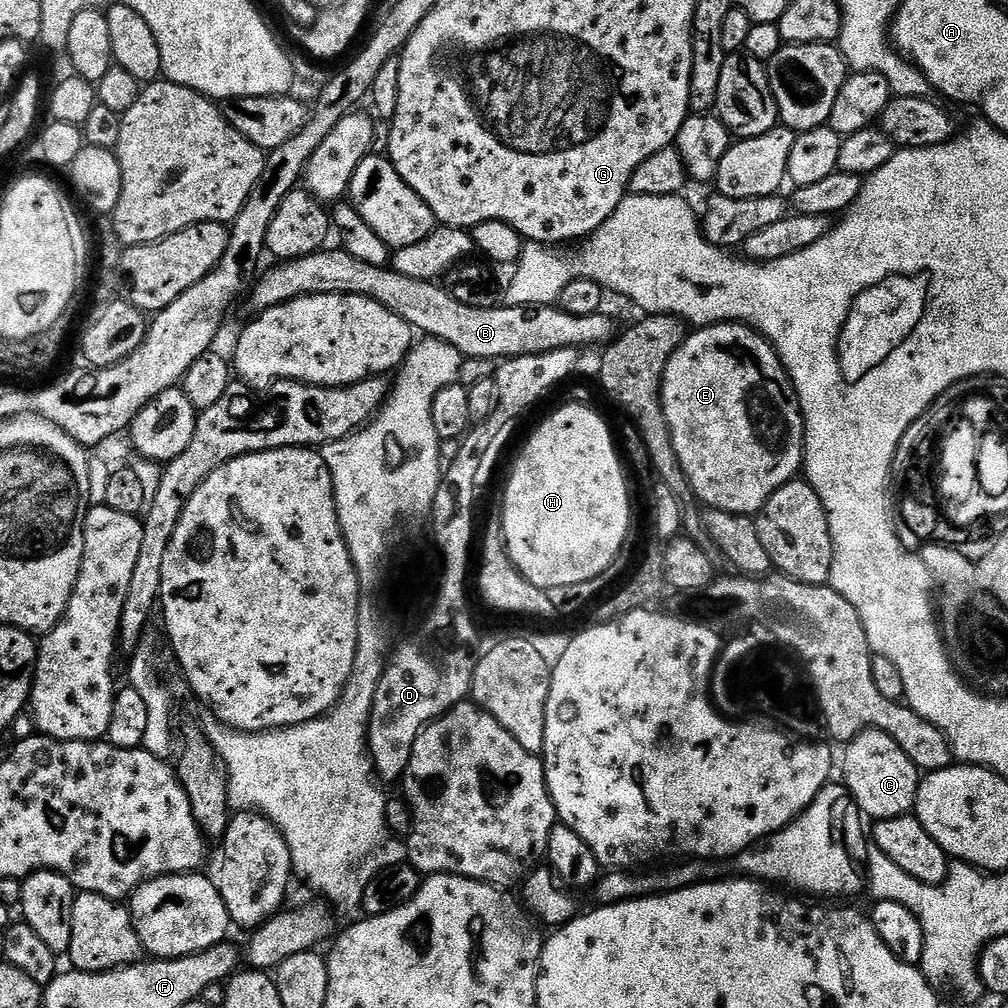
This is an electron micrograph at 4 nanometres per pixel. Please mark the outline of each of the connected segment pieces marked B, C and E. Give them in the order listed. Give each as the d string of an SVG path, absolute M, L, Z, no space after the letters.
M321 250L276 266L280 268L268 273L264 282L256 288L257 309L275 308L277 304L296 300L300 296L365 296L398 314L398 318L402 318L417 333L424 332L420 334L456 348L461 357L497 362L515 356L542 355L563 348L584 350L587 344L604 346L614 336L612 320L605 314L576 317L559 306L546 304L498 308L466 306L466 302L458 302L447 287L439 288L439 283L406 278L406 274L392 266L372 266L345 250L328 251Z
M869 730L847 741L845 748L842 780L869 821L906 816L915 809L922 773L892 736Z
M725 322L723 324L709 324L707 328L696 328L692 333L685 335L683 344L680 345L679 350L670 358L670 362L666 362L666 370L664 371L664 381L660 387L660 397L662 398L662 406L666 414L666 422L670 426L670 434L674 438L674 450L678 454L678 462L684 471L684 477L688 480L688 484L692 488L695 499L701 500L704 504L709 504L707 507L712 510L719 510L722 512L730 512L734 516L752 516L759 513L760 509L764 507L764 503L771 498L772 495L778 491L783 484L788 484L790 481L797 479L798 473L804 466L804 412L800 409L800 399L796 393L796 388L792 384L791 378L788 376L788 369L784 367L784 363L780 361L780 355L773 348L772 343L761 336L754 328L749 328L744 322Z

